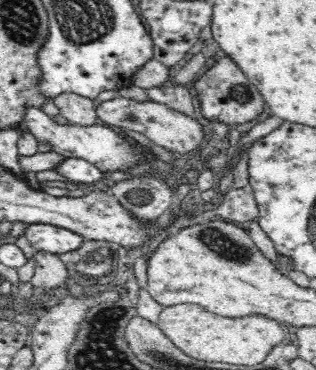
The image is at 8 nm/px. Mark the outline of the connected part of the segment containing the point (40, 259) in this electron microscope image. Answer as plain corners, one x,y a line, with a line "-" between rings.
38,251
33,266
31,282
34,287
49,290
65,287
68,271
56,253

